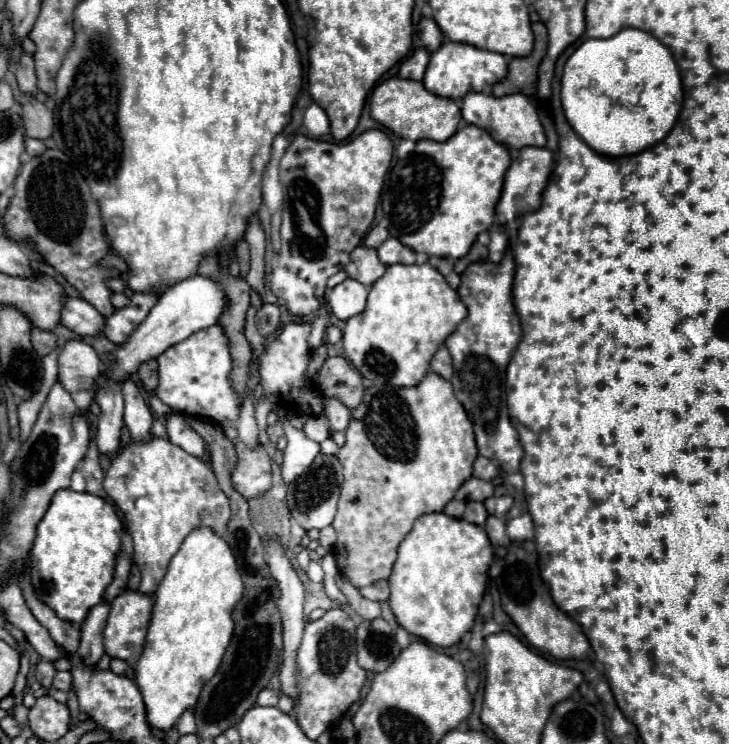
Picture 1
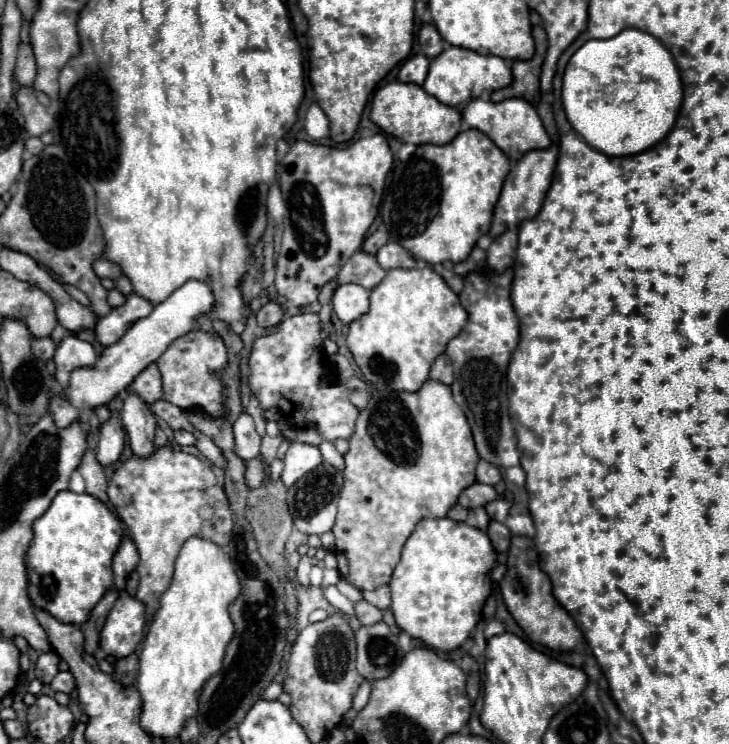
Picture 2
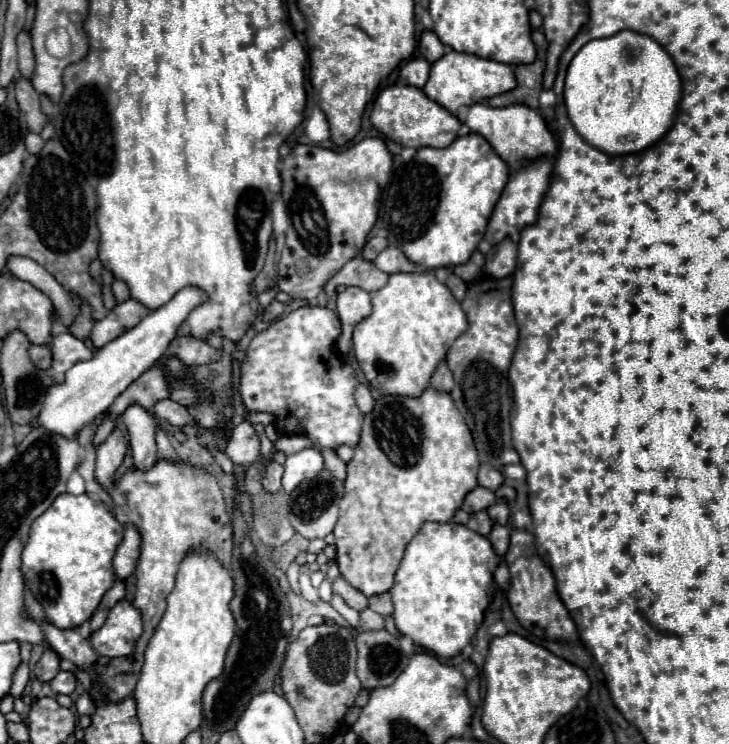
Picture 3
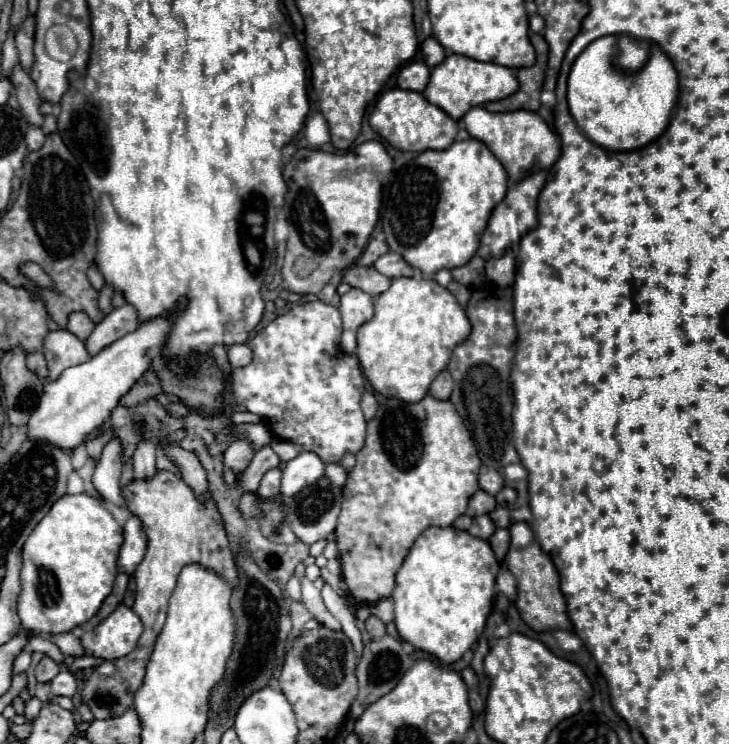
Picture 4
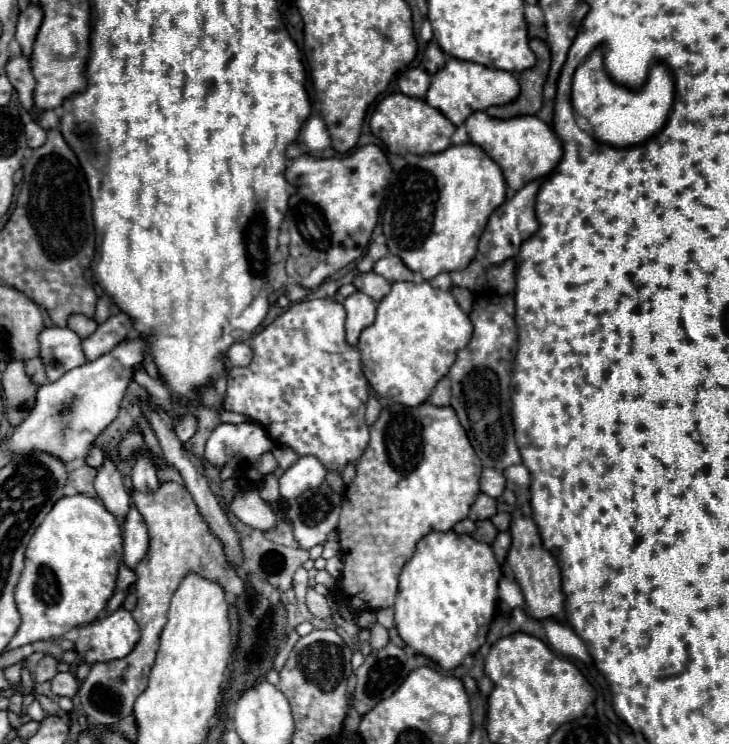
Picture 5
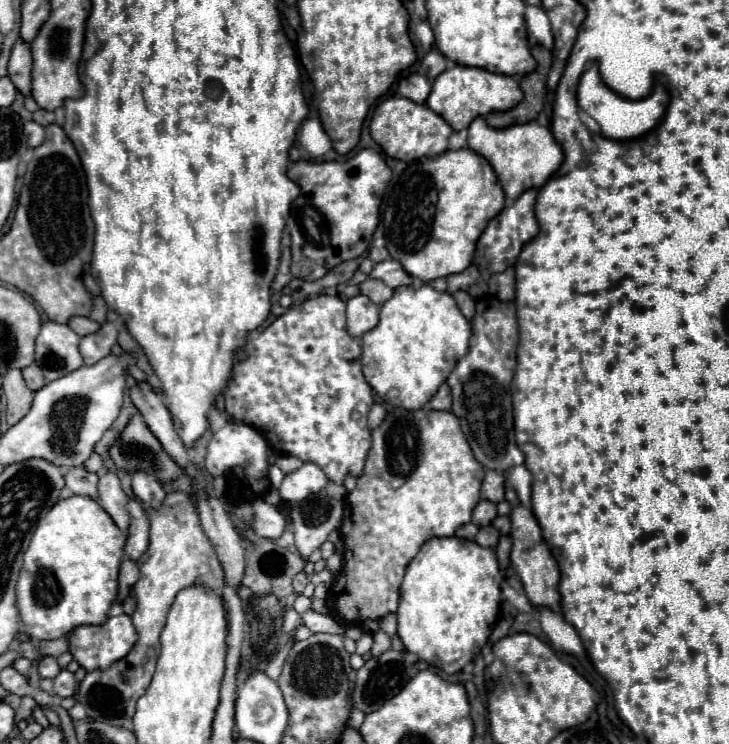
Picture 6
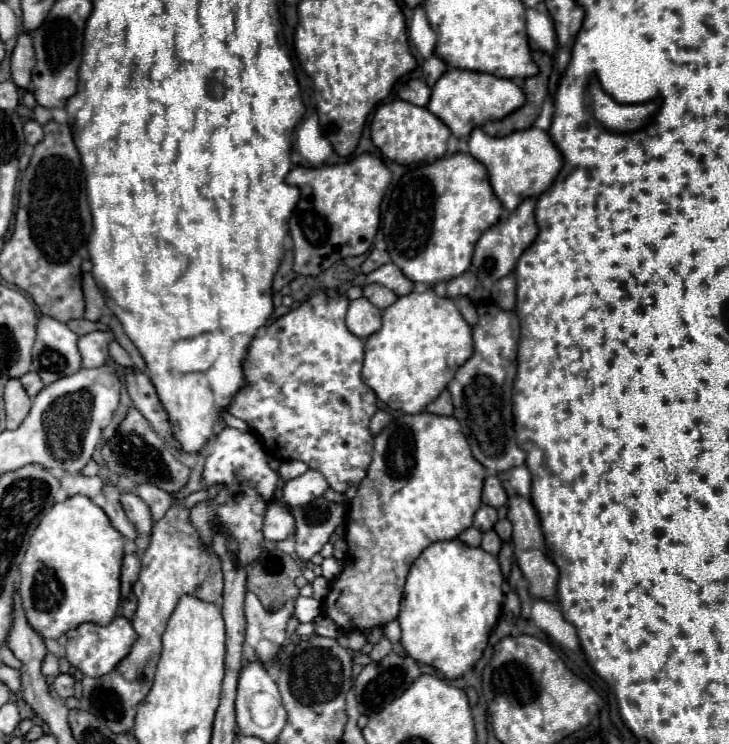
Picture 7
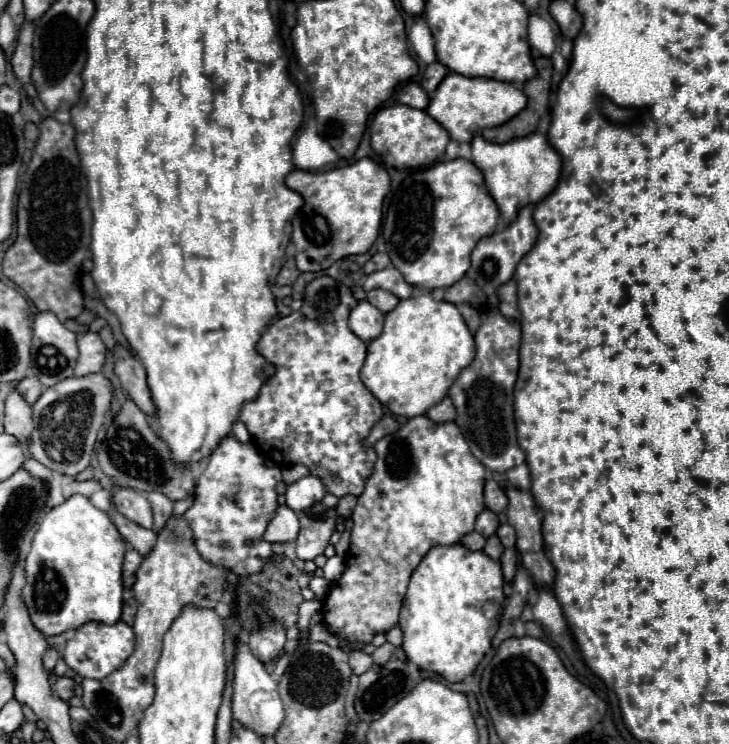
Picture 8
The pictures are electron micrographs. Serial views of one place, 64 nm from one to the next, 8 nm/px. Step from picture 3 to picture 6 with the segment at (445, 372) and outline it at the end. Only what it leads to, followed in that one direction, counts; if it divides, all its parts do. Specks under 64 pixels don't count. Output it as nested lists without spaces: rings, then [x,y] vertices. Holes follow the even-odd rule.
[[[444,382],[438,392],[432,396],[432,400],[426,404],[426,408],[432,408],[432,410],[450,410],[450,404],[452,404],[452,394],[448,390],[448,384]]]

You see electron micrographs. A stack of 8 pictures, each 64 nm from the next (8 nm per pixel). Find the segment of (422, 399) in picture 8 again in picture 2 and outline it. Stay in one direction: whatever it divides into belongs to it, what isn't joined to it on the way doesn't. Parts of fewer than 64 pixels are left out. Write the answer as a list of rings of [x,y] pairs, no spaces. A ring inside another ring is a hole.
[[[432,266],[422,270],[388,270],[380,286],[370,292],[370,310],[358,320],[350,322],[346,346],[352,352],[362,376],[374,386],[386,386],[396,392],[416,392],[426,380],[432,362],[446,350],[446,344],[460,334],[468,320],[466,310],[460,306],[458,296],[438,276]]]

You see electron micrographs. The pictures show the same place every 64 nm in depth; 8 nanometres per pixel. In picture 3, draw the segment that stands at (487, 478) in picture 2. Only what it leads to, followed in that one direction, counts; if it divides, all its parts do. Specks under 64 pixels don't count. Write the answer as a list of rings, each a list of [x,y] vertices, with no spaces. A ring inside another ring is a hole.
[[[482,464],[480,470],[478,470],[478,484],[484,486],[484,488],[490,488],[490,490],[496,490],[500,484],[504,482],[504,476],[500,474],[500,470],[488,466],[488,464]]]

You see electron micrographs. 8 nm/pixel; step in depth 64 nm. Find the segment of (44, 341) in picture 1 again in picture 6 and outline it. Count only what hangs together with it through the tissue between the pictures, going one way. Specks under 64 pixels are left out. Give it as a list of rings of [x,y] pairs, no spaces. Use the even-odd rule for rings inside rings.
[[[36,364],[26,366],[26,368],[22,370],[22,374],[24,374],[24,380],[26,380],[26,384],[28,384],[30,390],[40,390],[40,388],[46,384],[44,374],[40,374],[40,368],[38,368]]]

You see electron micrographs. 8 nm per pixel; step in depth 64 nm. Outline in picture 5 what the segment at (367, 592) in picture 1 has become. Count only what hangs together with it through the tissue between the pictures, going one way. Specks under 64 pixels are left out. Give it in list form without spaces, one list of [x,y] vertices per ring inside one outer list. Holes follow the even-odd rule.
[[[388,606],[388,608],[380,608],[374,612],[376,614],[376,620],[386,626],[386,628],[392,628],[394,626],[394,610]]]

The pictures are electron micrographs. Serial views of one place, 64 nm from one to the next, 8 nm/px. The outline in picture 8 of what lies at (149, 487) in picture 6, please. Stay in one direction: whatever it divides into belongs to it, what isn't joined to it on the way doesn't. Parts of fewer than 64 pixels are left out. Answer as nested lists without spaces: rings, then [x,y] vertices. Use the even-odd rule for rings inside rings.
[[[146,492],[144,496],[148,498],[148,502],[150,502],[150,506],[152,506],[154,526],[160,530],[160,528],[166,524],[166,520],[172,516],[172,506],[174,506],[174,502],[172,502],[168,496],[160,494],[160,492]]]

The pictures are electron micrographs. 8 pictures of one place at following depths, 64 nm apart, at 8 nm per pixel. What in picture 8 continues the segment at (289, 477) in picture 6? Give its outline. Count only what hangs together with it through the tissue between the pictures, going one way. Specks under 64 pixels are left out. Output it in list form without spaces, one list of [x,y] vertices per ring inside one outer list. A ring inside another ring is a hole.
[[[308,474],[286,488],[286,506],[292,510],[308,510],[312,504],[320,502],[326,488],[320,478]]]

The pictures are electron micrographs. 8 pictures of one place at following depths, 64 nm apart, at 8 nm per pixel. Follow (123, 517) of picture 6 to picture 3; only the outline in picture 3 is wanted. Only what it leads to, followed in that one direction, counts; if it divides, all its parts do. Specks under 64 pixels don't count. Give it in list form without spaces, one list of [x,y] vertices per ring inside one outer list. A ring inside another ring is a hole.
[[[114,428],[110,432],[110,436],[98,446],[96,478],[98,478],[98,482],[106,490],[112,490],[114,488],[114,472],[122,464],[122,458],[126,454],[126,448],[128,448],[128,444],[124,440],[124,434],[118,428]]]

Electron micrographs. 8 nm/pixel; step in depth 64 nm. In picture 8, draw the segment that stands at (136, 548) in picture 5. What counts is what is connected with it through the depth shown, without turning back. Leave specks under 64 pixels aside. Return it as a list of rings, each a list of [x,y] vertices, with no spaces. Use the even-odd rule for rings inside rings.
[[[116,488],[112,492],[112,500],[116,504],[116,510],[124,514],[128,520],[136,522],[142,528],[154,530],[152,522],[152,510],[148,506],[148,500],[142,492],[136,492],[132,488]]]

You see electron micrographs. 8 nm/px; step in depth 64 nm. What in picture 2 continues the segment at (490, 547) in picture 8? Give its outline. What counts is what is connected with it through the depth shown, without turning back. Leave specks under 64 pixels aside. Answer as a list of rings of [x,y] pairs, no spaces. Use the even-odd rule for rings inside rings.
[[[478,506],[476,510],[468,510],[466,524],[474,526],[474,528],[480,528],[480,530],[486,530],[488,522],[490,522],[490,518],[488,518],[488,514],[486,514],[486,510],[482,506]]]

